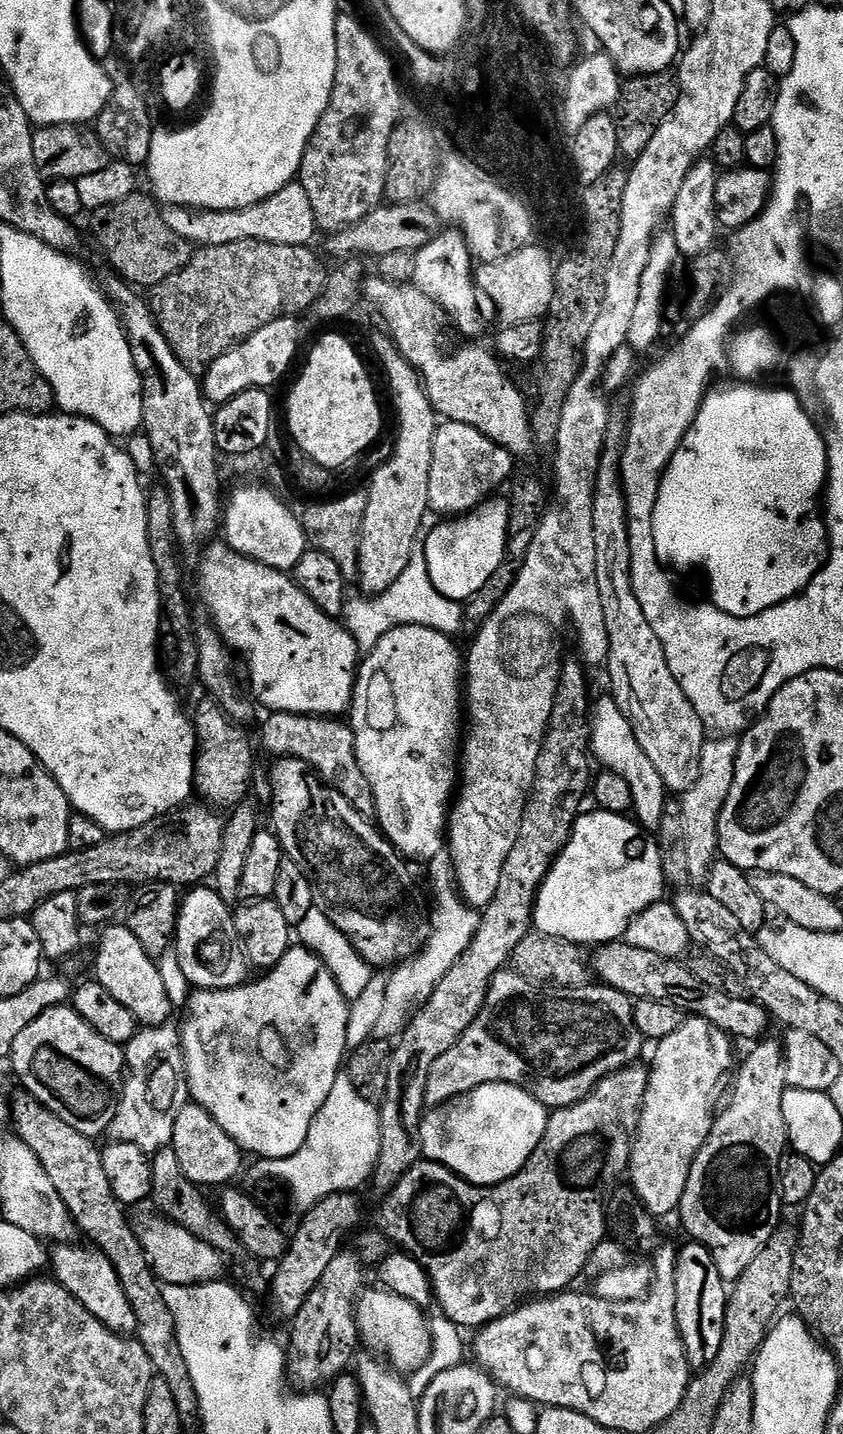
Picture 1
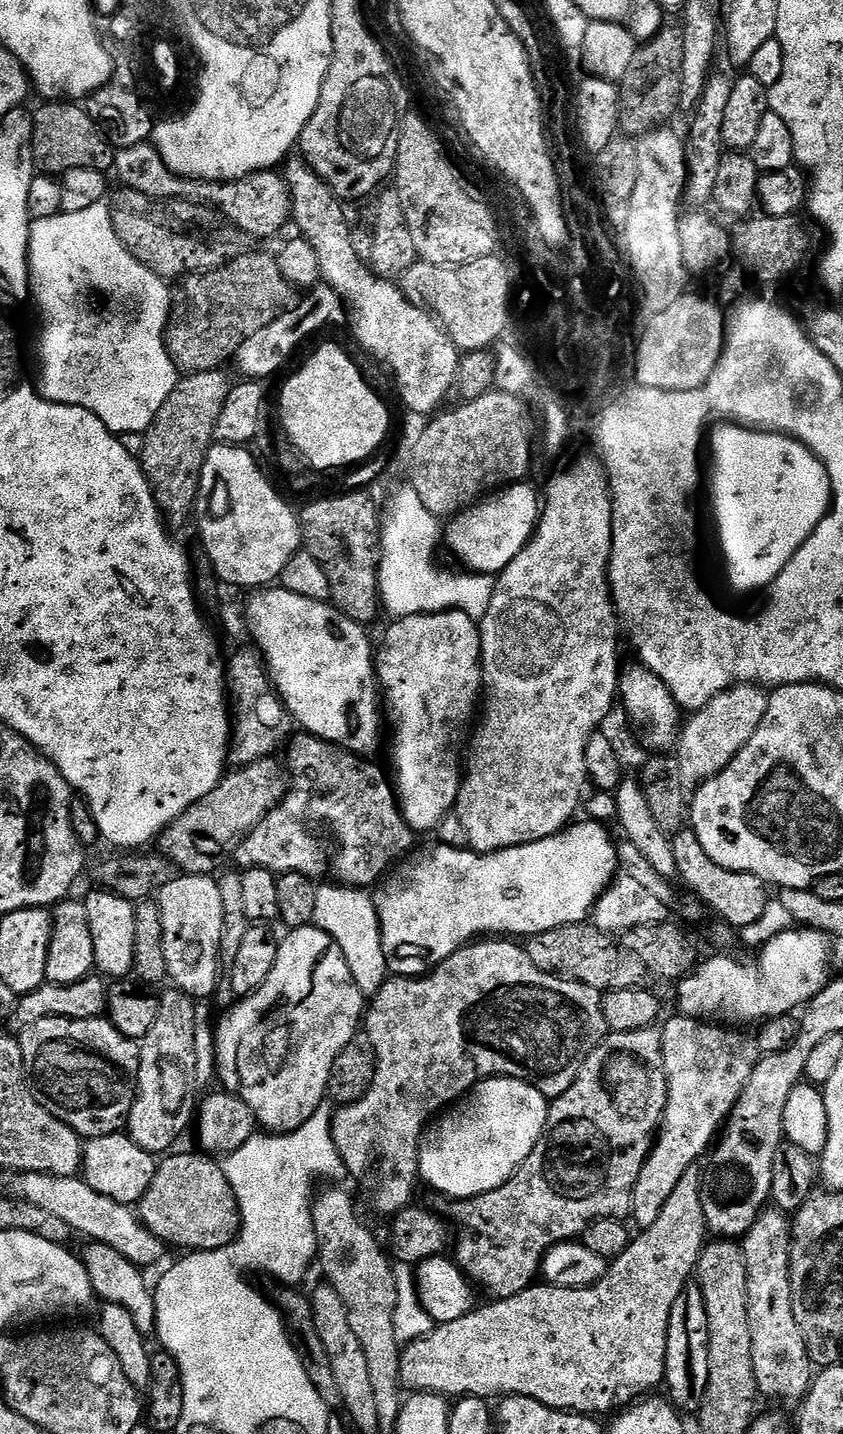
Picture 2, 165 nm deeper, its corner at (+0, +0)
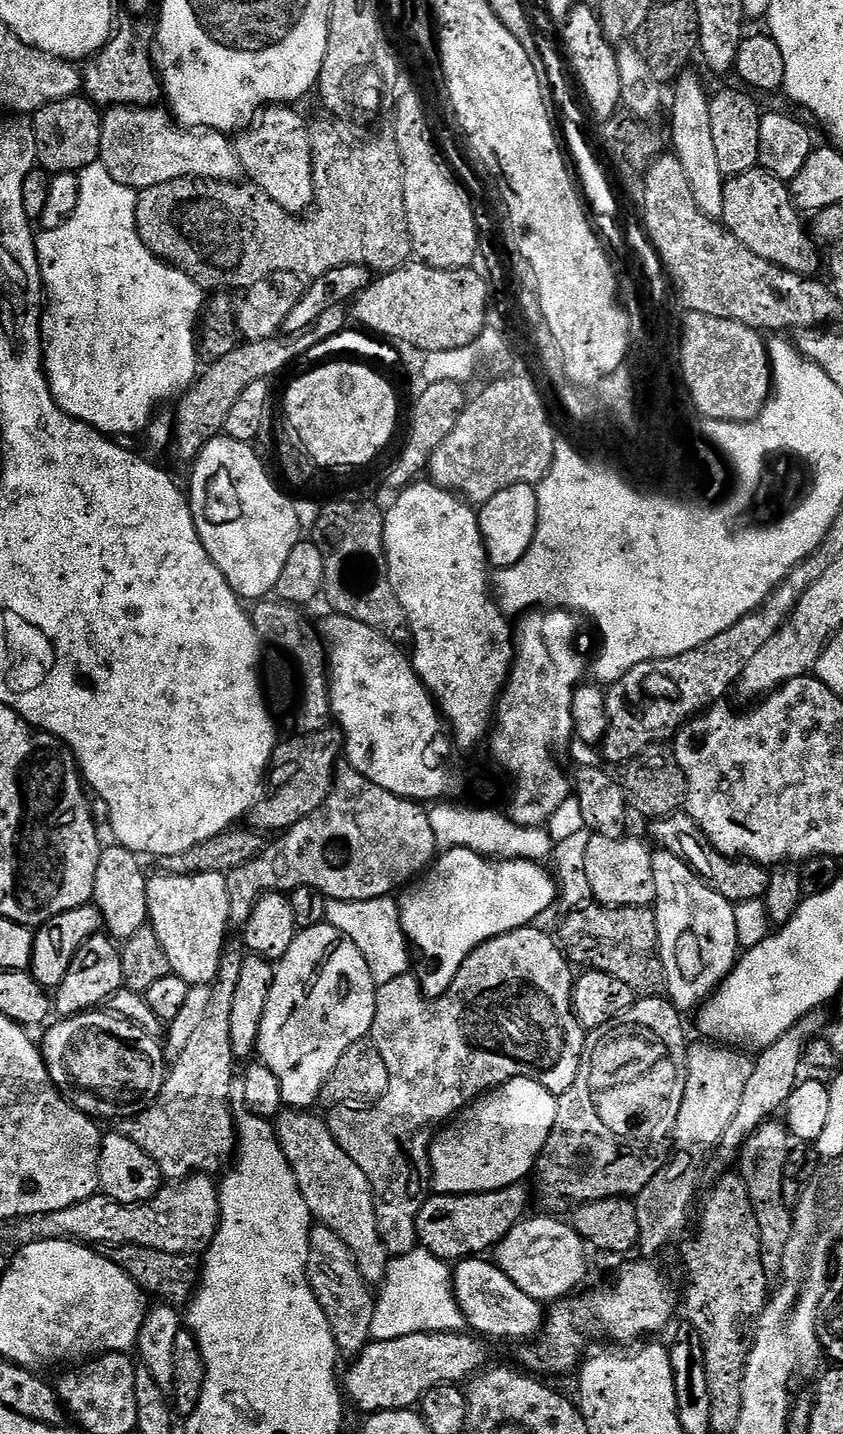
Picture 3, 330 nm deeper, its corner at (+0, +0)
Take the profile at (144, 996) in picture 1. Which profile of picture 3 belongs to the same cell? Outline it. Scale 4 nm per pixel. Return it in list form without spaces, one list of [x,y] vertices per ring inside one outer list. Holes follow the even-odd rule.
[[[111,846],[104,853],[101,851],[95,857],[96,873],[90,876],[90,888],[92,884],[92,896],[90,892],[90,900],[97,912],[100,914],[100,922],[103,931],[108,931],[117,942],[131,940],[137,932],[141,931],[146,924],[146,905],[144,903],[144,890],[146,887],[146,876],[140,873],[140,866],[137,853],[130,852],[126,848],[119,846]]]

